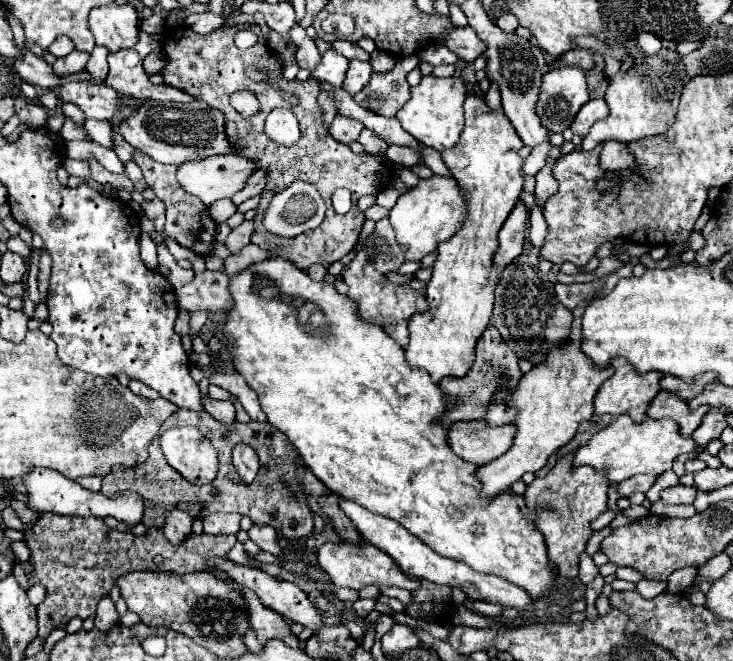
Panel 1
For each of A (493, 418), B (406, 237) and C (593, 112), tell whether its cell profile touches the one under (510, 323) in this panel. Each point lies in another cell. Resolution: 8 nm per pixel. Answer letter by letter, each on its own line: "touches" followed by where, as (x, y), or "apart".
A: apart
B: apart
C: apart

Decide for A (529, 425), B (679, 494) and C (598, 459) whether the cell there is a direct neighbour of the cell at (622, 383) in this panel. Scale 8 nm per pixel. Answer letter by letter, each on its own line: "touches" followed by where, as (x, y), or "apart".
A: touches (600, 386)
B: apart
C: touches (630, 417)

